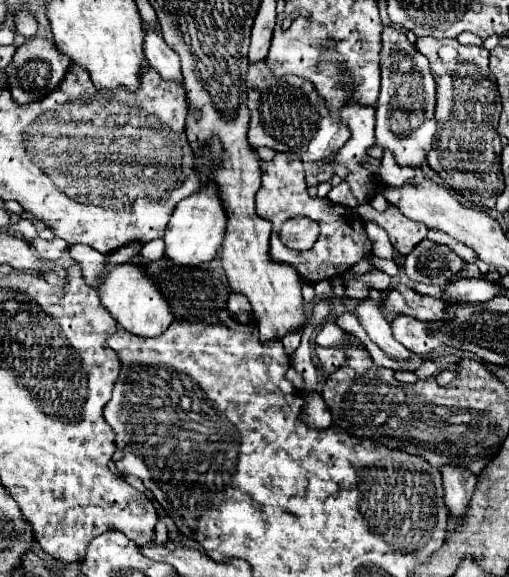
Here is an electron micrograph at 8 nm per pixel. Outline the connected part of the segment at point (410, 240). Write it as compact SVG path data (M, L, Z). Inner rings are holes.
M368 202L366 204L360 204L356 206L356 212L360 214L360 218L364 222L372 220L376 222L380 228L384 228L390 236L390 242L392 246L400 252L400 254L408 254L420 240L426 238L426 232L428 228L422 226L420 222L414 222L410 218L406 218L396 206L388 204L388 208L384 212L378 212L374 210Z

